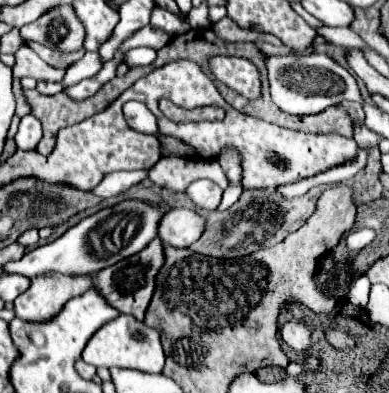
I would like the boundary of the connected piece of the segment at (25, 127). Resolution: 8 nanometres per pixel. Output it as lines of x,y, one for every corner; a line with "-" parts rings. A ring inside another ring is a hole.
24,115
16,133
16,145
22,151
32,151
42,139
42,125
34,115

